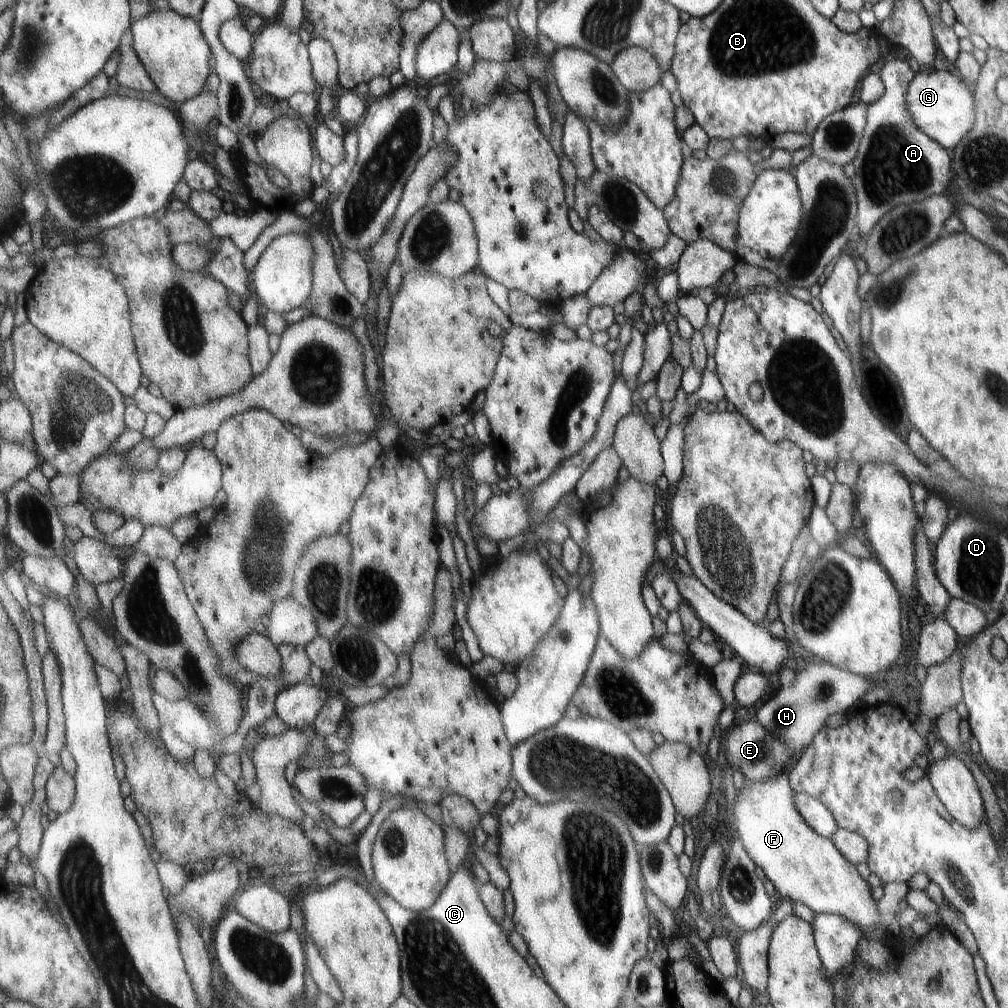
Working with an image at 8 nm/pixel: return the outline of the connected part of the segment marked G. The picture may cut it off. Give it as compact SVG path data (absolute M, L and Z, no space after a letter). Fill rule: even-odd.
M942 64L935 70L916 73L907 85L904 103L915 126L945 150L953 148L971 130L976 115L971 86L959 78L953 69Z

